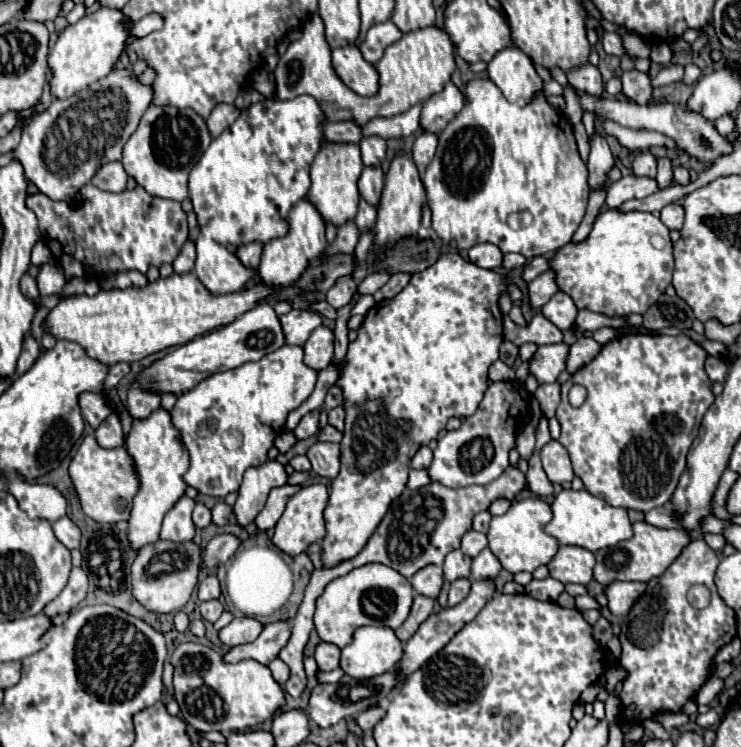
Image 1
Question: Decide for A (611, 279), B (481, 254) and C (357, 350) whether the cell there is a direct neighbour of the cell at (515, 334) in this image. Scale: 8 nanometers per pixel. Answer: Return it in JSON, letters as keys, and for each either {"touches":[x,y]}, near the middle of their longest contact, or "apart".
{"A":"apart","B":"apart","C":{"touches":[502,326]}}

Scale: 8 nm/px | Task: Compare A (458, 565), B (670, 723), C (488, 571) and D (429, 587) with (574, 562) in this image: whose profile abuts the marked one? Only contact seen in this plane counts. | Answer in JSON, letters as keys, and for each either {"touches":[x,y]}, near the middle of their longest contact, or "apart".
{"A":"apart","B":"apart","C":"apart","D":"apart"}

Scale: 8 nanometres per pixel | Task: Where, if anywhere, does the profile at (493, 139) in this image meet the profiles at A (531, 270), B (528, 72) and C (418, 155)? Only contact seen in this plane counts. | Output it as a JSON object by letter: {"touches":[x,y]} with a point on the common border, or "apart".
{"A":{"touches":[536,255]},"B":{"touches":[508,99]},"C":{"touches":[432,156]}}

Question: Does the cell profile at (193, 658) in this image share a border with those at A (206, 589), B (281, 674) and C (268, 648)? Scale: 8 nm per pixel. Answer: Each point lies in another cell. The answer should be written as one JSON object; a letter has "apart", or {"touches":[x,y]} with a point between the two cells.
{"A":"apart","B":{"touches":[274,677]},"C":{"touches":[243,659]}}

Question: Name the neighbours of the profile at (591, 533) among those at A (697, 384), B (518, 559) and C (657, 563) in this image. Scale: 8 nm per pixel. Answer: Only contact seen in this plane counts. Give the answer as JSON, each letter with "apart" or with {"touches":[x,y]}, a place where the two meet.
{"A":{"touches":[605,500]},"B":{"touches":[546,524]},"C":{"touches":[618,543]}}

